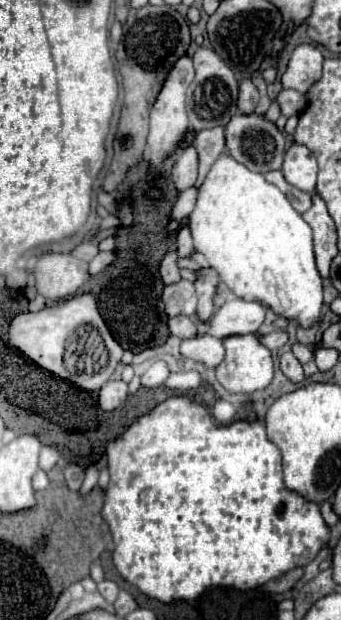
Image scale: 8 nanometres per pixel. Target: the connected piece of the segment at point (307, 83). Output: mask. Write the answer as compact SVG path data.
M313 45L297 47L287 63L287 71L281 77L283 87L307 93L307 89L319 81L321 65L323 65L323 55L319 53L317 47Z

